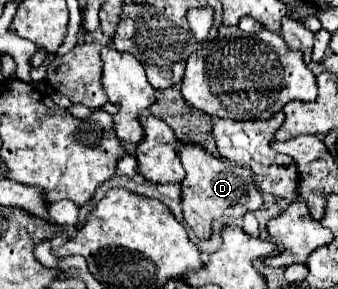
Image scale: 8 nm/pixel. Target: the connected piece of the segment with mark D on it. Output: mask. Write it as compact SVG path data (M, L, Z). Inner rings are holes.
M184 144L178 150L178 156L186 170L186 178L180 182L182 216L198 238L202 240L210 238L214 220L238 218L246 212L256 212L262 206L262 196L254 186L254 178L252 178L254 174L250 172L250 168L232 164L228 160L220 160L198 144Z

